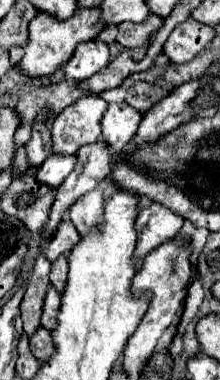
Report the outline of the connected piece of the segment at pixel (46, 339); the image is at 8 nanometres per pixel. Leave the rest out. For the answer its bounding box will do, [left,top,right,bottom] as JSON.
[31,327,55,363]

